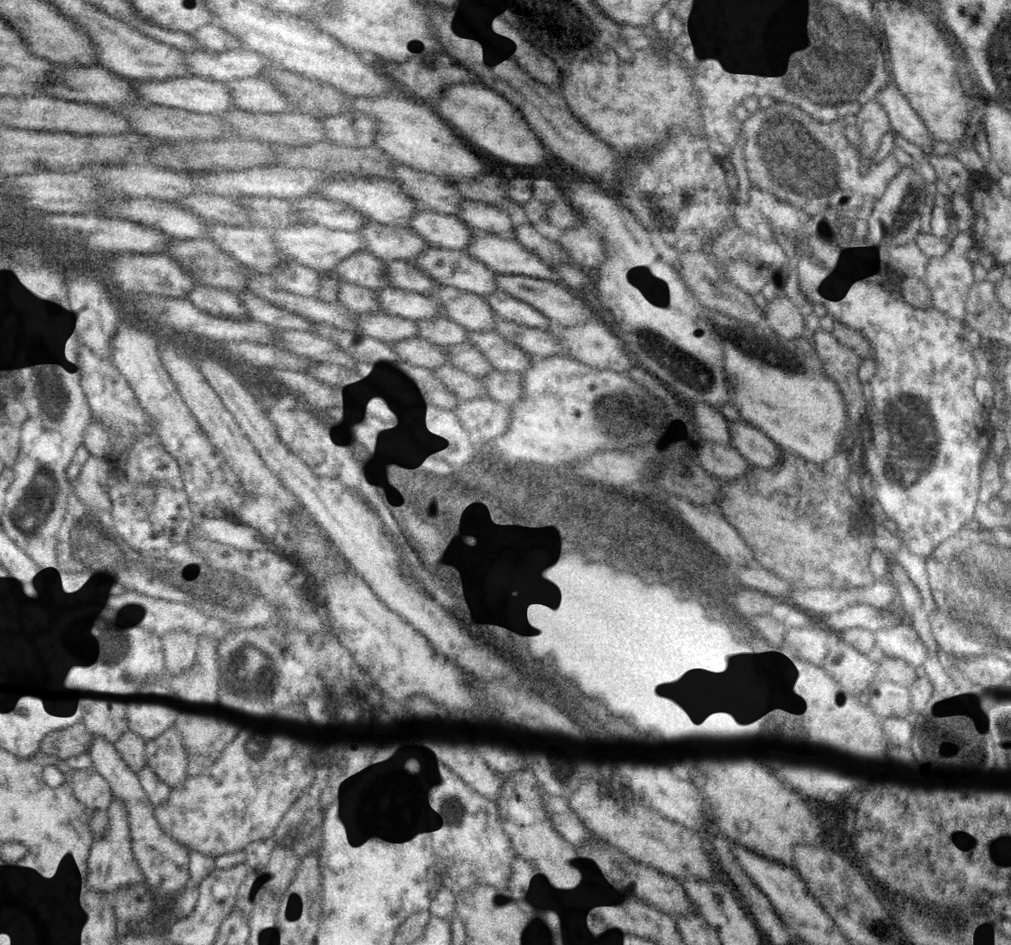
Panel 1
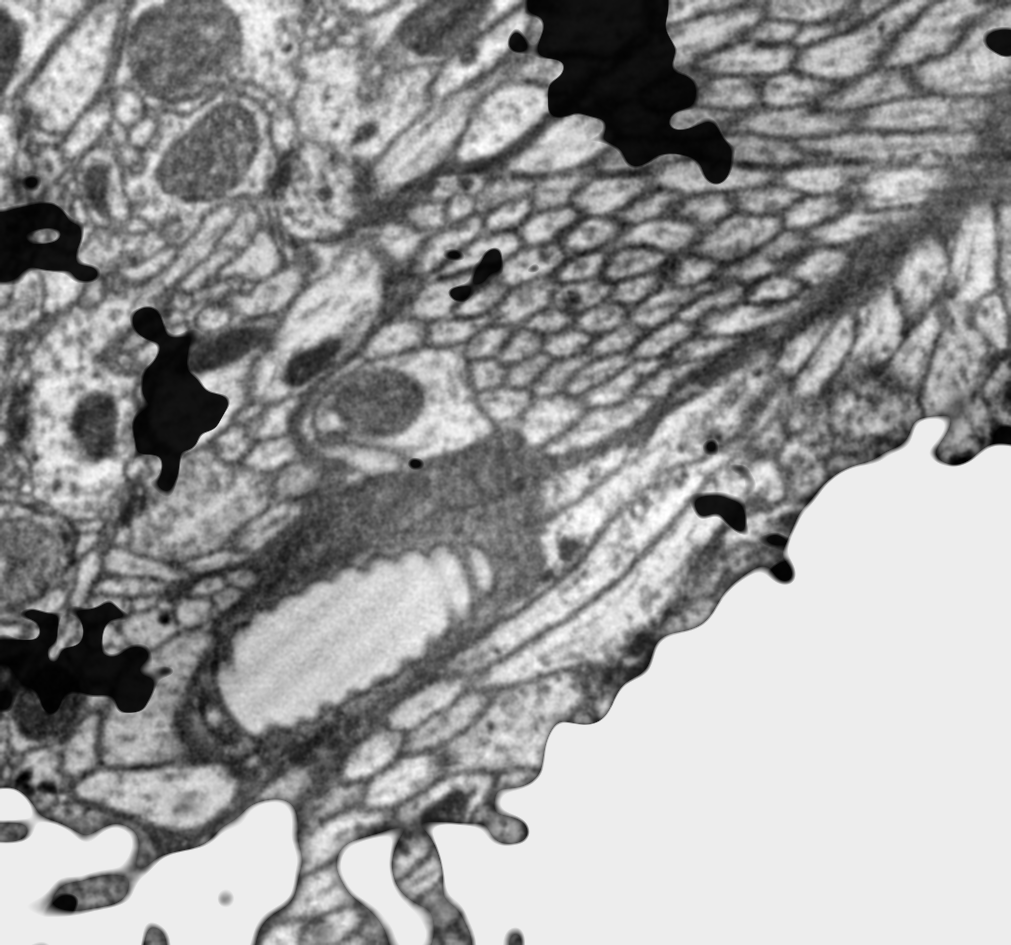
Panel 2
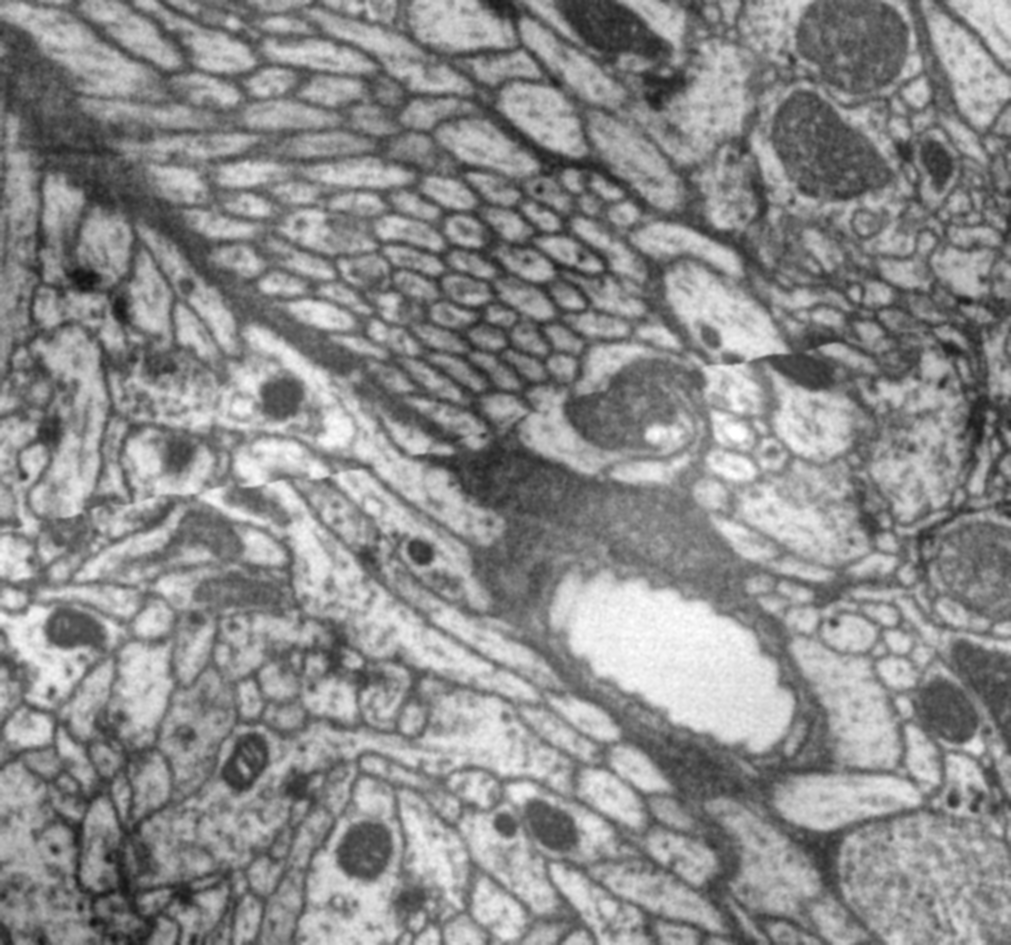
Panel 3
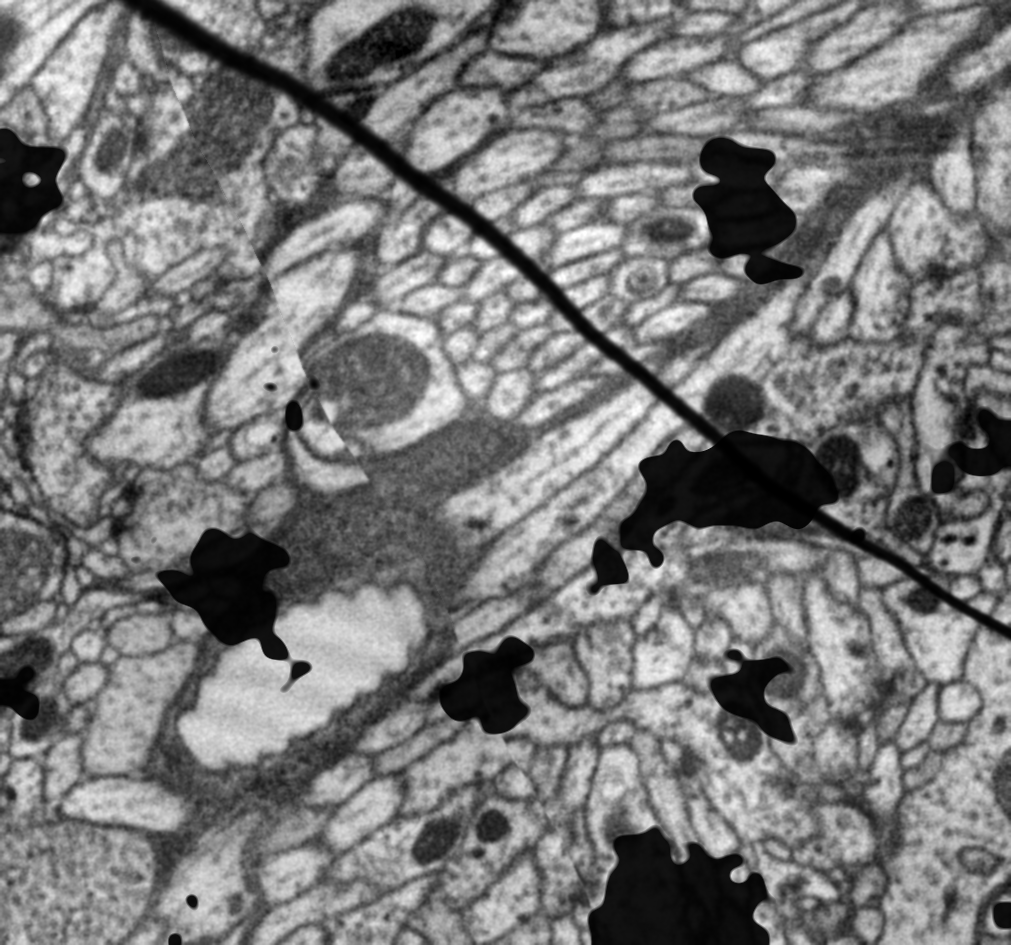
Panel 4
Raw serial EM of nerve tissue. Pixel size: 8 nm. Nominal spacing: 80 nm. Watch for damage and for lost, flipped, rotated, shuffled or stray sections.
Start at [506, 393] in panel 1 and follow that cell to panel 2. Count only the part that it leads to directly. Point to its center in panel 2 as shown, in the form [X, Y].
[486, 374]

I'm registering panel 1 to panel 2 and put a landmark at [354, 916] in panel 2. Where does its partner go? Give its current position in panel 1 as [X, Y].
[659, 886]

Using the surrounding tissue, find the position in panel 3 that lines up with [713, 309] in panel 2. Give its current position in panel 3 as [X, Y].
[319, 304]

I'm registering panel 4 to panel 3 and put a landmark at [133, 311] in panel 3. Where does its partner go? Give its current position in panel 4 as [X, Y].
[886, 314]

